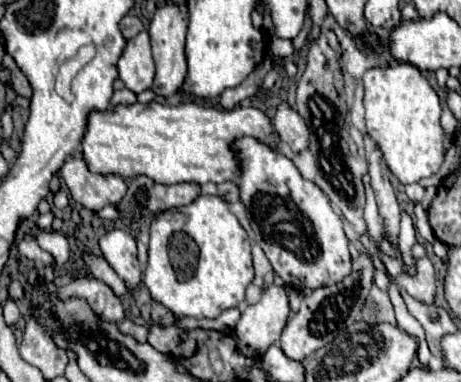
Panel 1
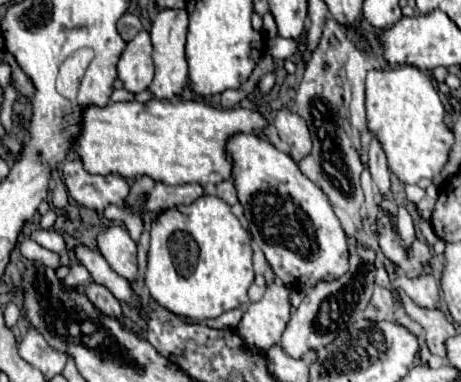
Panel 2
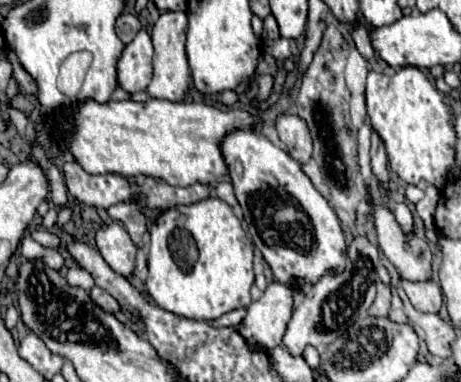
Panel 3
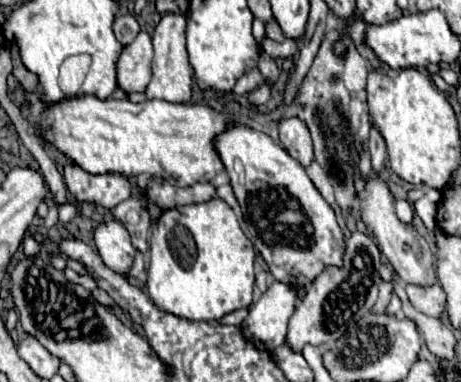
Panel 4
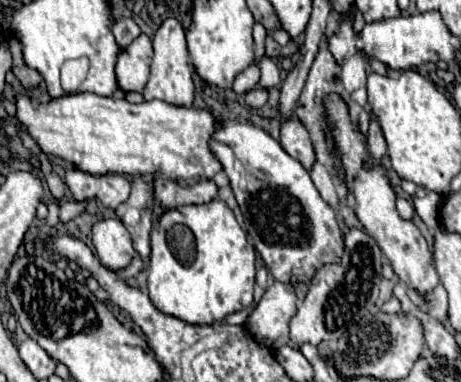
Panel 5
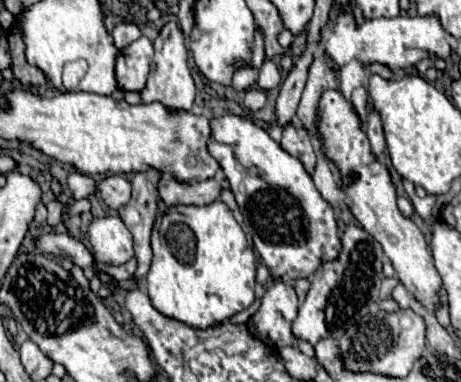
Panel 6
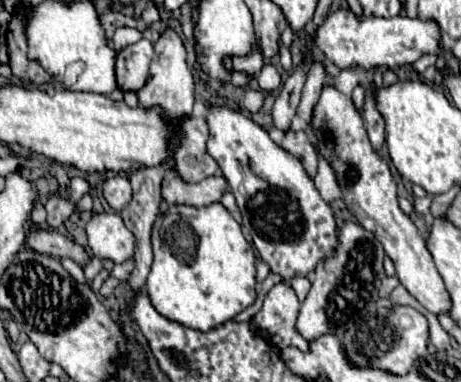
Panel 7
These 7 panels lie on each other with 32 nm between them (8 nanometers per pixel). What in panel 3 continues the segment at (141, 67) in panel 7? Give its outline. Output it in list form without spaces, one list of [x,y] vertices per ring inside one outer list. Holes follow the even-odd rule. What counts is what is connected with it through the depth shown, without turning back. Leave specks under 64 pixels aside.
[[[138,32],[136,38],[122,50],[118,60],[118,84],[126,92],[142,92],[152,78],[152,40],[148,32]]]

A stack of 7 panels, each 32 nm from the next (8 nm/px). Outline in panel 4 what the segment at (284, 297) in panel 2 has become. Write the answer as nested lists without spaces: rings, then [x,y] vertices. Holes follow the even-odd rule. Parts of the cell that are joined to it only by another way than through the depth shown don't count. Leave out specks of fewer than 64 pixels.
[[[272,282],[258,302],[250,306],[250,314],[242,324],[244,336],[258,348],[274,350],[284,346],[288,320],[296,308],[296,292],[292,286]]]

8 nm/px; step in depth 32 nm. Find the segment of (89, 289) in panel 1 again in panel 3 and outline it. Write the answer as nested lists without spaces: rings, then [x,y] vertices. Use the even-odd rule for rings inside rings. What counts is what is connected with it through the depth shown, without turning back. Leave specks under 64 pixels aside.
[[[98,286],[92,288],[90,296],[92,296],[92,300],[94,300],[98,306],[102,306],[106,312],[116,312],[116,310],[120,310],[118,302],[116,302],[106,290],[102,290],[102,288],[98,288]]]

